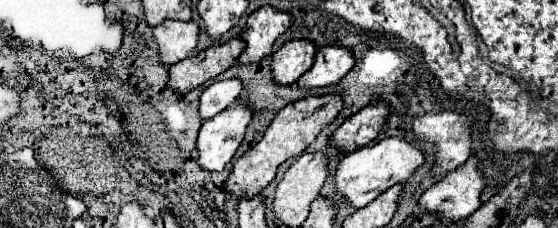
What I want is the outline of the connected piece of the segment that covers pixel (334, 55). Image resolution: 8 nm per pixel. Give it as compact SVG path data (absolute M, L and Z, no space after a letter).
M324 46L316 52L314 64L296 82L298 88L324 88L338 84L354 66L354 58L348 48Z

